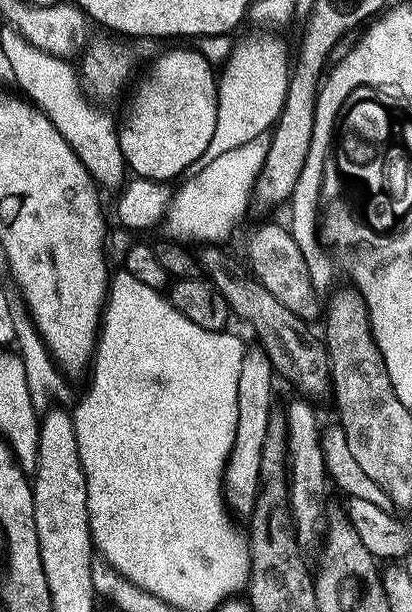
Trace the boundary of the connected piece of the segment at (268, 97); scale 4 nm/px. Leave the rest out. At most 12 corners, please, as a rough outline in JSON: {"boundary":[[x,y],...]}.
{"boundary":[[269,34],[220,69],[205,164],[270,133],[291,58]]}

